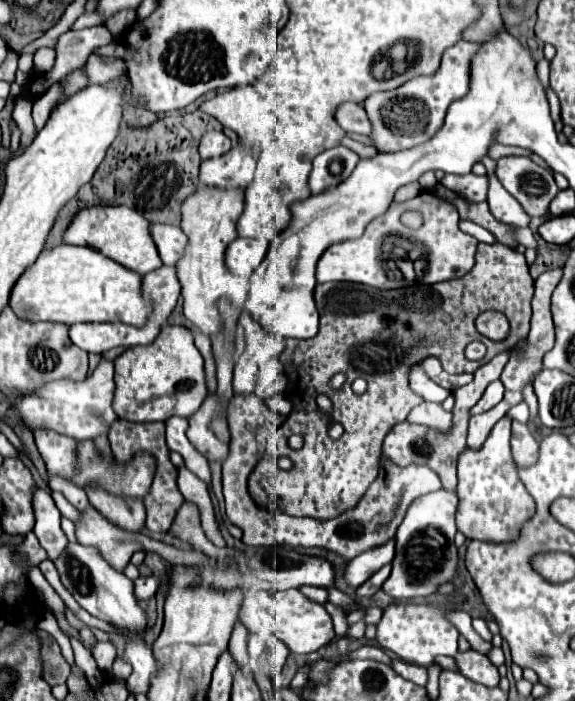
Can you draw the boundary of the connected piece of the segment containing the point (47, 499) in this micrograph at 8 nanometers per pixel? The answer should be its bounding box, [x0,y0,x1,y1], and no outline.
[33,488,67,560]

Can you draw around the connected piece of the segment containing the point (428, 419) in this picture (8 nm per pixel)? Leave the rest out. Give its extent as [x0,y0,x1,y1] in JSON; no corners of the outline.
[407,402,451,428]

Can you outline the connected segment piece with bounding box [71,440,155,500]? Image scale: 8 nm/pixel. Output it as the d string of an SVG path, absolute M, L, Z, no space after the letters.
M83 440L81 446L79 446L79 468L81 468L81 472L71 480L73 484L77 484L77 486L83 488L83 484L85 484L87 480L95 478L95 480L99 480L99 482L101 482L109 492L113 492L113 494L123 494L123 496L133 496L133 498L143 500L143 496L147 494L147 488L151 486L151 480L153 480L155 460L153 460L151 454L141 452L141 454L137 454L129 464L119 464L115 458L111 458L111 460L109 460L109 458L103 458L103 456L95 450L95 444L93 444L91 440Z

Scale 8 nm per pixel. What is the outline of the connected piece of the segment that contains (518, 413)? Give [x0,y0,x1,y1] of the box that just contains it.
[507,402,529,424]

